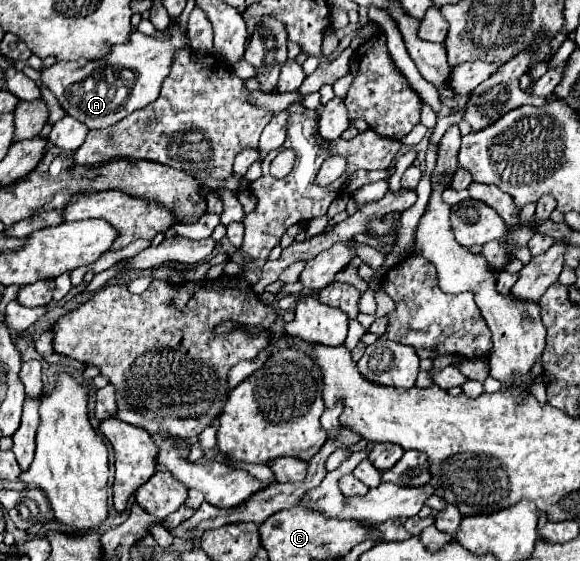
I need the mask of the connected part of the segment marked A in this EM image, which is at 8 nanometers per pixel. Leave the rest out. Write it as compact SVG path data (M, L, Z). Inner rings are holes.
M179 26L173 28L169 40L159 40L145 36L141 32L133 32L127 44L115 44L111 46L109 54L101 60L87 60L79 58L73 62L55 62L49 68L41 70L41 86L51 90L55 98L59 100L61 108L81 120L87 128L107 128L125 118L129 112L143 108L145 104L151 104L157 98L157 92L161 88L161 80L169 74L169 64L173 60L173 52L187 48L187 32ZM109 66L113 74L123 74L123 84L83 84L87 76L91 76L95 70ZM131 72L129 78L125 78Z

